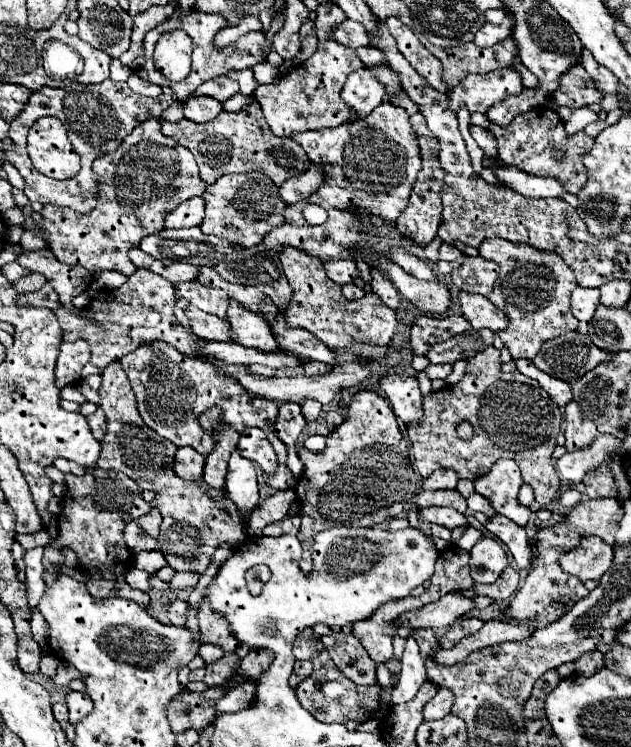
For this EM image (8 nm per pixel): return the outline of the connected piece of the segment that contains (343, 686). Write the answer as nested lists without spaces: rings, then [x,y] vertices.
[[[306,629],[296,637],[294,655],[296,655],[296,659],[308,659],[314,665],[312,675],[306,677],[296,687],[296,697],[298,697],[300,705],[306,711],[310,711],[318,721],[322,721],[322,723],[342,723],[352,731],[352,729],[356,729],[358,723],[368,721],[376,715],[376,707],[378,707],[380,693],[382,693],[380,683],[376,683],[376,685],[356,685],[348,677],[344,677],[344,673],[330,659],[328,651],[324,649],[324,645],[322,645],[320,637],[314,633],[314,629]]]

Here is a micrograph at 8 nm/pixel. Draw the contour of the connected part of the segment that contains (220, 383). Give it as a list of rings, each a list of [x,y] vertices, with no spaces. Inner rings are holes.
[[[162,341],[138,347],[120,361],[138,399],[138,411],[144,423],[158,435],[172,441],[177,448],[192,447],[206,457],[214,449],[214,435],[202,429],[198,419],[208,411],[208,407],[218,405],[222,407],[222,427],[234,427],[238,433],[248,427],[258,427],[266,433],[266,439],[274,447],[278,459],[276,473],[264,479],[266,485],[270,485],[272,489],[290,489],[296,485],[294,475],[286,467],[286,445],[276,441],[274,435],[274,421],[278,415],[278,405],[274,401],[258,399],[256,395],[250,397],[232,377],[228,379],[224,375],[218,375],[210,363],[186,357]]]

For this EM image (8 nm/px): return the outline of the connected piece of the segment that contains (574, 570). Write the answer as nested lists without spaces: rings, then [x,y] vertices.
[[[586,537],[578,549],[560,557],[560,567],[570,575],[580,577],[582,581],[600,579],[610,569],[612,557],[614,549],[610,545],[602,543],[598,537]]]

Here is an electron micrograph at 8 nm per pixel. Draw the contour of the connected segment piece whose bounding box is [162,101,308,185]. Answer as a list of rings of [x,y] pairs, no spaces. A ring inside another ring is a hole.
[[[258,103],[244,105],[238,113],[222,111],[214,121],[210,123],[192,123],[188,119],[182,119],[178,123],[162,123],[162,133],[166,137],[176,139],[180,145],[192,151],[202,181],[212,185],[218,177],[228,173],[246,173],[246,171],[260,171],[268,175],[276,185],[282,185],[292,175],[304,173],[308,167],[306,153],[300,149],[294,139],[282,139],[274,137]]]

